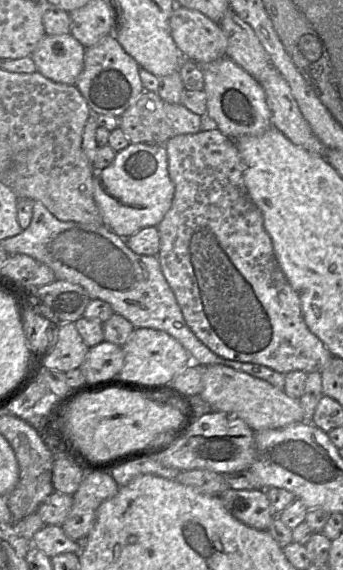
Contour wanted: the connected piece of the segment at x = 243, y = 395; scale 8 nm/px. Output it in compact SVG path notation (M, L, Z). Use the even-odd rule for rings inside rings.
M220 364L204 366L200 395L213 411L243 420L254 432L305 421L299 400L289 397L284 390L267 381Z

